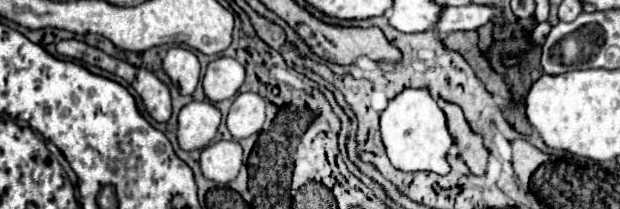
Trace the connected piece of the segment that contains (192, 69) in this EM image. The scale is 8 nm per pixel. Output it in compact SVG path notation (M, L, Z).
M173 47L167 51L163 59L163 71L171 77L181 95L191 95L199 83L199 61L183 47Z

